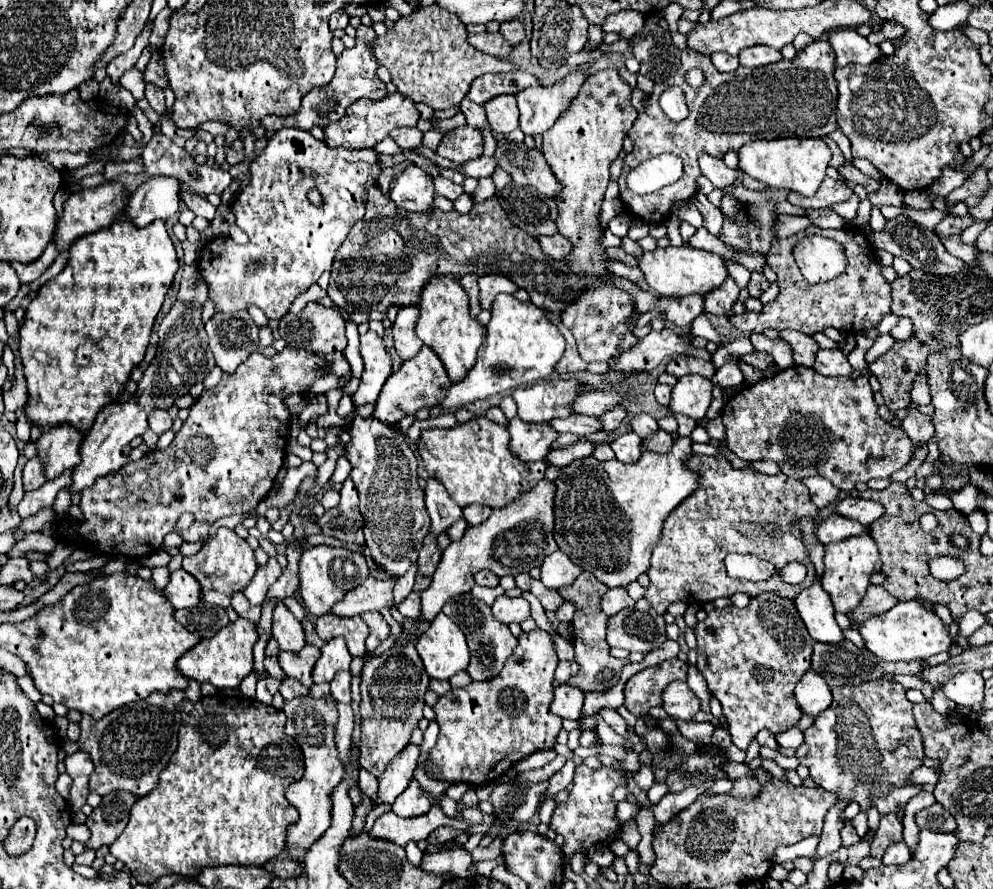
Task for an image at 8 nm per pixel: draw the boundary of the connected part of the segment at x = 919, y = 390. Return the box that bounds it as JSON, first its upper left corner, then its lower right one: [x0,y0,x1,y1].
[911,373,931,405]

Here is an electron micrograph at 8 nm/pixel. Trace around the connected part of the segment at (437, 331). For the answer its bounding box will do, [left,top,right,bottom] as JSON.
[415,277,485,383]

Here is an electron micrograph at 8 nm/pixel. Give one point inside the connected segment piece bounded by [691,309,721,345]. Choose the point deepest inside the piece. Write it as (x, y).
(701, 327)

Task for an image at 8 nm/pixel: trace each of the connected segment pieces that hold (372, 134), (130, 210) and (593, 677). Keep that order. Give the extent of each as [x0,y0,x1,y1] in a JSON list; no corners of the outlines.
[[323,93,419,149],[125,177,179,227],[557,573,629,693]]

